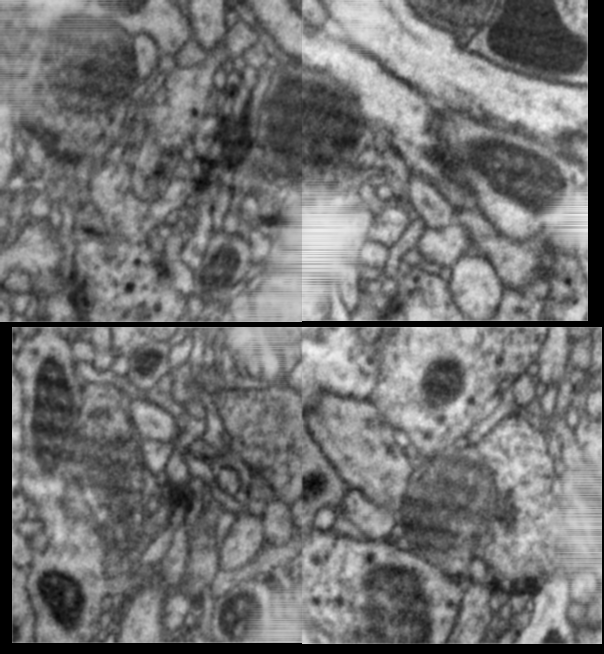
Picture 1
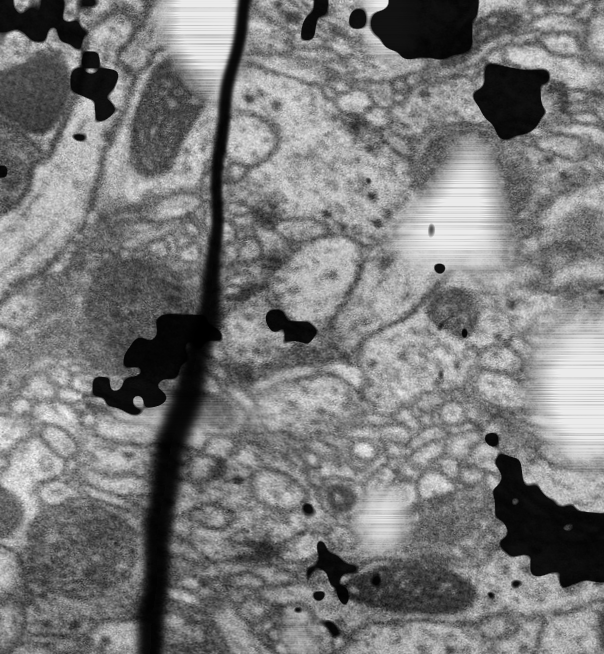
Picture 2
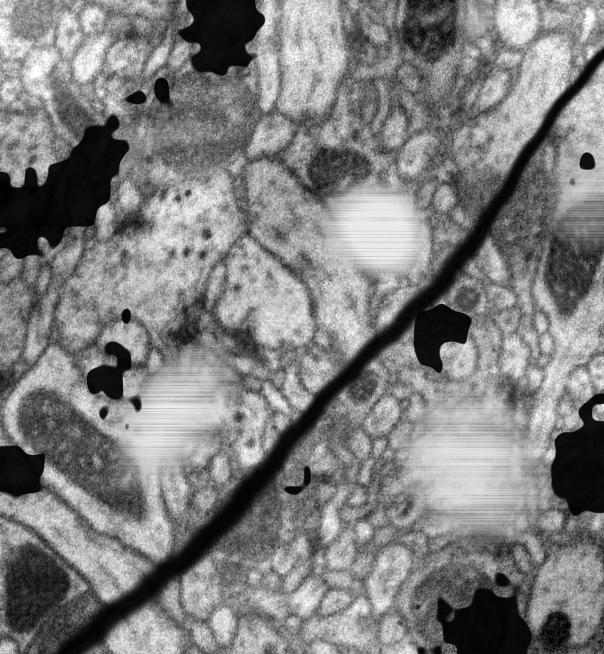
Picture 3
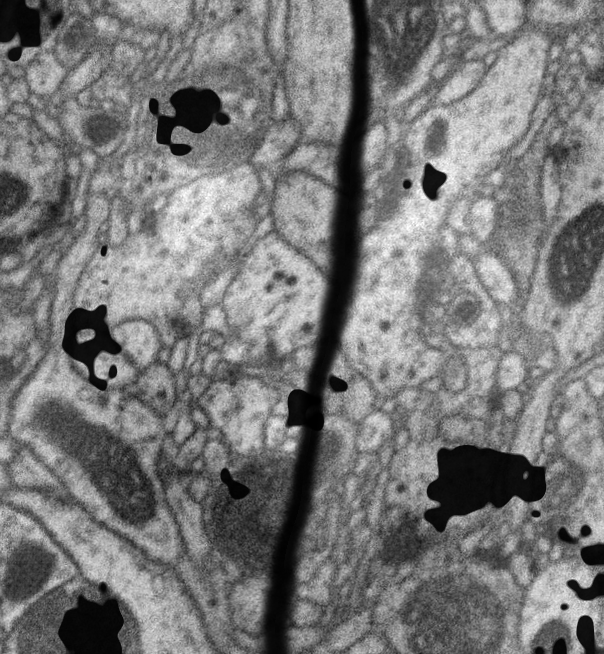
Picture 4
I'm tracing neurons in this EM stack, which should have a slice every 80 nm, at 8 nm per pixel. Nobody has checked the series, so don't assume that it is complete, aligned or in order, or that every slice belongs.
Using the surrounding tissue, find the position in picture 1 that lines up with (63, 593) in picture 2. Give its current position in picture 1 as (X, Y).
(42, 48)

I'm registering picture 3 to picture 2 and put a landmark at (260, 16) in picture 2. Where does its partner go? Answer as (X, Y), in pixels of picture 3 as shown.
(2, 293)

